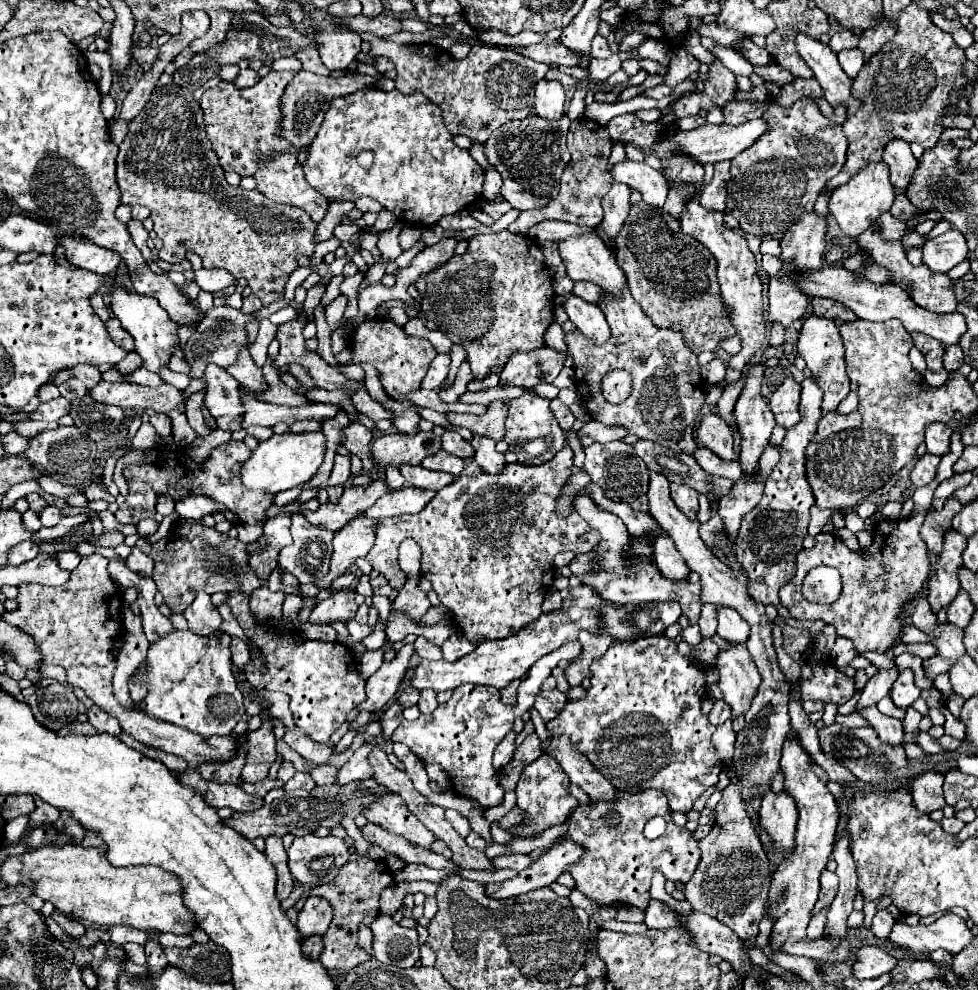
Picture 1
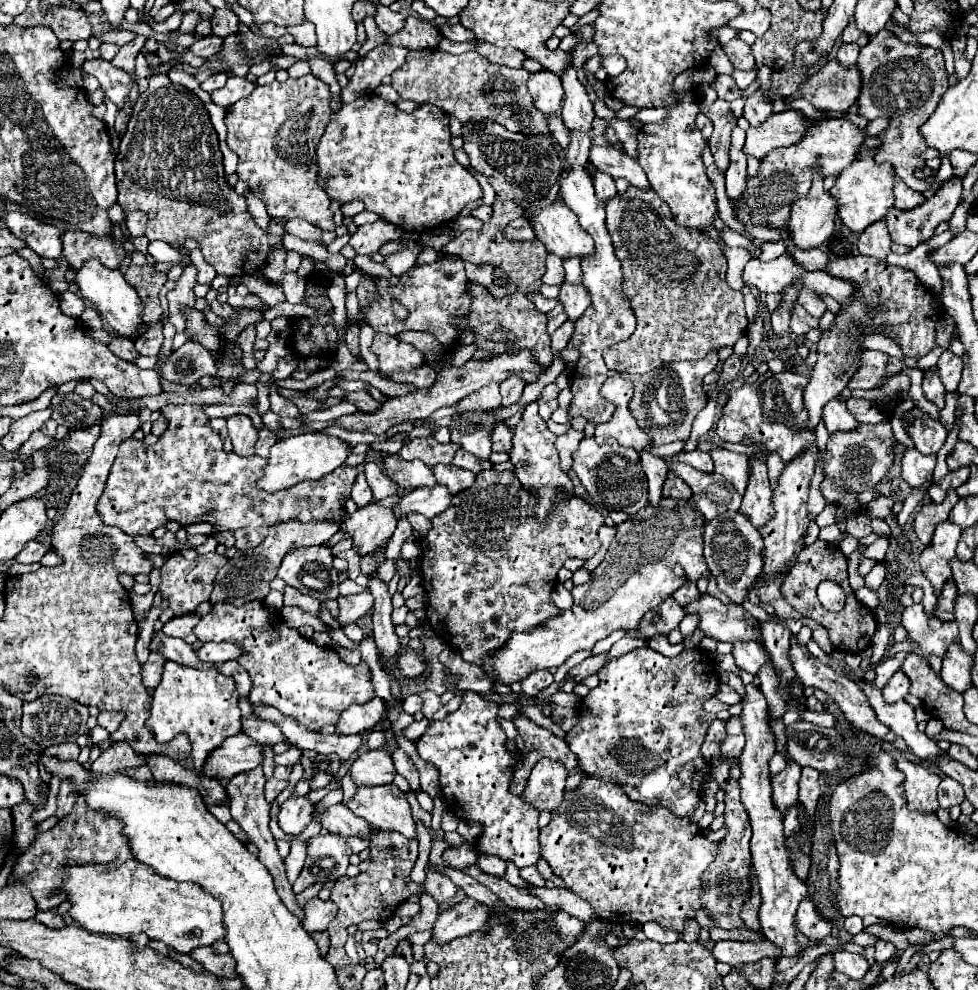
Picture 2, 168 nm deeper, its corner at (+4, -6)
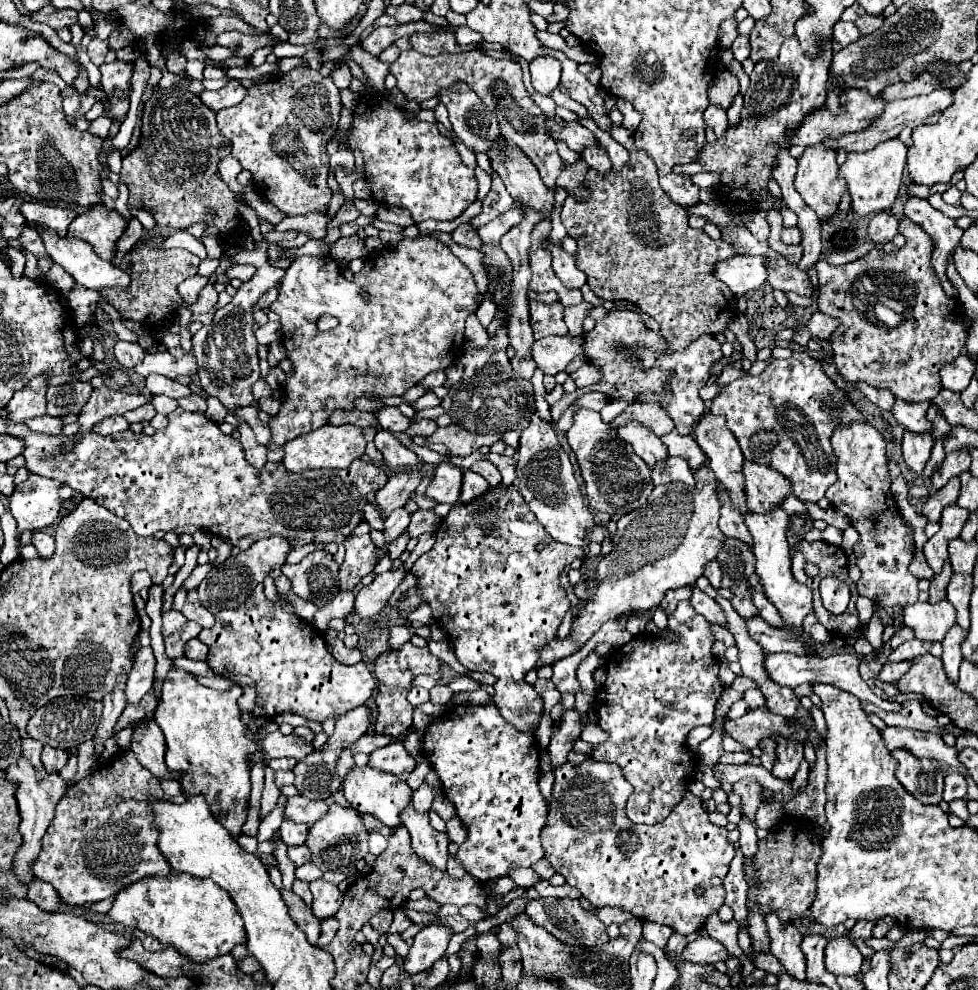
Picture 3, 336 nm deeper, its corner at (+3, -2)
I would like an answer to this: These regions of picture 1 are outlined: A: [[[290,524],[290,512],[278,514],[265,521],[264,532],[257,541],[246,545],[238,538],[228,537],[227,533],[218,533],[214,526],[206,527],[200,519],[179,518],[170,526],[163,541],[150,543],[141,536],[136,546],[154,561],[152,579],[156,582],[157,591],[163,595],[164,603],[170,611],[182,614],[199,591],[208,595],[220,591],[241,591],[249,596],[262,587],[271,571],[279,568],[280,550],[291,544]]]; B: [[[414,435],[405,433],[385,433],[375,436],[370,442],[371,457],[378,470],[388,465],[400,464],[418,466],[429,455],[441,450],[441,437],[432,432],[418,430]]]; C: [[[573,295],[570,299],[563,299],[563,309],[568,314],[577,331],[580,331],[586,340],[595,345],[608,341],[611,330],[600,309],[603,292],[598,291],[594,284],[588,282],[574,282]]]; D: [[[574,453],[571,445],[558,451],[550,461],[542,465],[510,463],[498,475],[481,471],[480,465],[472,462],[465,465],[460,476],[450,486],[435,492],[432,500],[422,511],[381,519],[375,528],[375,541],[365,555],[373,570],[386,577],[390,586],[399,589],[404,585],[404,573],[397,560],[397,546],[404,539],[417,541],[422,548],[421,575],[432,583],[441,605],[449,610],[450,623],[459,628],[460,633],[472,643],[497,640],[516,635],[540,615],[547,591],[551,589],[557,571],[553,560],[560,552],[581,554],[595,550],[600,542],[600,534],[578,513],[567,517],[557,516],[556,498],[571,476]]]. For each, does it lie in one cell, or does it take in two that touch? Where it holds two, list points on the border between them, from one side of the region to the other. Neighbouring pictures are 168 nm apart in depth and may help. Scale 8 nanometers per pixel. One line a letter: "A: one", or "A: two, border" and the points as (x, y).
A: two, border (247, 545), (245, 548), (248, 554), (248, 564), (263, 583)
B: one
C: two, border (574, 294), (595, 304), (599, 308)
D: one

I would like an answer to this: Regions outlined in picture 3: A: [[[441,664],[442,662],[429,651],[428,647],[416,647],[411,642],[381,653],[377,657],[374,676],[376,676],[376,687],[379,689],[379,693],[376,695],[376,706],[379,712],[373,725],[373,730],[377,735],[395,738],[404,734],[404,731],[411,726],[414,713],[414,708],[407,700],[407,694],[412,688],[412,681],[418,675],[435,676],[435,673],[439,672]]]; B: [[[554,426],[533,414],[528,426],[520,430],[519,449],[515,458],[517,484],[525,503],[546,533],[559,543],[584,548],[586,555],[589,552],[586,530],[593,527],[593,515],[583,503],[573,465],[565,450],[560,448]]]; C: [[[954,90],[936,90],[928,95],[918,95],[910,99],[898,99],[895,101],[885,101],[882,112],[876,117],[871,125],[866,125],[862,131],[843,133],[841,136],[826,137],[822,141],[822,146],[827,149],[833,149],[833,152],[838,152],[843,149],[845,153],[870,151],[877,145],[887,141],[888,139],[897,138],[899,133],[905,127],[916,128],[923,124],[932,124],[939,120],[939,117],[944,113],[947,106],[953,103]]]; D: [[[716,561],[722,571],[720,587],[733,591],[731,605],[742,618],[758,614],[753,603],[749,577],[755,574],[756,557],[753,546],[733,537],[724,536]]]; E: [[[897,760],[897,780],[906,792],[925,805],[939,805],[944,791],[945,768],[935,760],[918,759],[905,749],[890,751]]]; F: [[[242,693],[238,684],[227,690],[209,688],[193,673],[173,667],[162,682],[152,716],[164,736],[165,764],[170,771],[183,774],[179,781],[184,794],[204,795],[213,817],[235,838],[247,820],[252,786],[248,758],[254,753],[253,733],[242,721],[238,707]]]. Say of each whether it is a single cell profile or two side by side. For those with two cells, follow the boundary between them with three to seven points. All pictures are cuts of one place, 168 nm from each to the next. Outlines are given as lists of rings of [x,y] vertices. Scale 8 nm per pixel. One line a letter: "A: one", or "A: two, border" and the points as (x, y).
A: one
B: one
C: one
D: one
E: one
F: one

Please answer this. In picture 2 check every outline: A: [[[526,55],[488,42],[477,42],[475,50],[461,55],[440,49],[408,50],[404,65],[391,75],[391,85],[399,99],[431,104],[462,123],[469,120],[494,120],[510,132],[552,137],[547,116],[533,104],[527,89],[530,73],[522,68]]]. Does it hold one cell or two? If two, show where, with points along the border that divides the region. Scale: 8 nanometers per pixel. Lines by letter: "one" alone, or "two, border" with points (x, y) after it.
A: two, border (474, 50), (497, 64), (505, 64), (512, 67), (521, 66)

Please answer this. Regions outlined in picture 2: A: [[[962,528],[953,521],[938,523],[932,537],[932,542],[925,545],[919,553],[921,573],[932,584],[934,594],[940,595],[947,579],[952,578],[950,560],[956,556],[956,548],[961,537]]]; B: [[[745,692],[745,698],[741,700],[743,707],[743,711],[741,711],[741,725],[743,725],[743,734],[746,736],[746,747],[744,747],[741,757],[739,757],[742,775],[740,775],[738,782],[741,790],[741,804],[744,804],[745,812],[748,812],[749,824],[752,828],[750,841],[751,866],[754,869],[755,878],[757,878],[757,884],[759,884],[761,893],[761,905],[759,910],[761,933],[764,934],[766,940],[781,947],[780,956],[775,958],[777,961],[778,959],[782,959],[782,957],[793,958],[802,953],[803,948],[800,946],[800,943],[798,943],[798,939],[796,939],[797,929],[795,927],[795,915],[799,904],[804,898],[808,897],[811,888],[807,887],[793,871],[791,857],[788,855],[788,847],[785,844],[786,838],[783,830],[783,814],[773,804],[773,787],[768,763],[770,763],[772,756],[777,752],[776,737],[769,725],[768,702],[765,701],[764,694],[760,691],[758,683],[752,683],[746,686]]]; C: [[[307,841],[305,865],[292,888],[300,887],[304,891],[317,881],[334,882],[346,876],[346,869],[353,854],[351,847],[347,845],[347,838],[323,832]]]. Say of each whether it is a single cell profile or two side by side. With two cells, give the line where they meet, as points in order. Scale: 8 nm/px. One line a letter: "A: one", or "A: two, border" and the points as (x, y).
A: one
B: one
C: one

